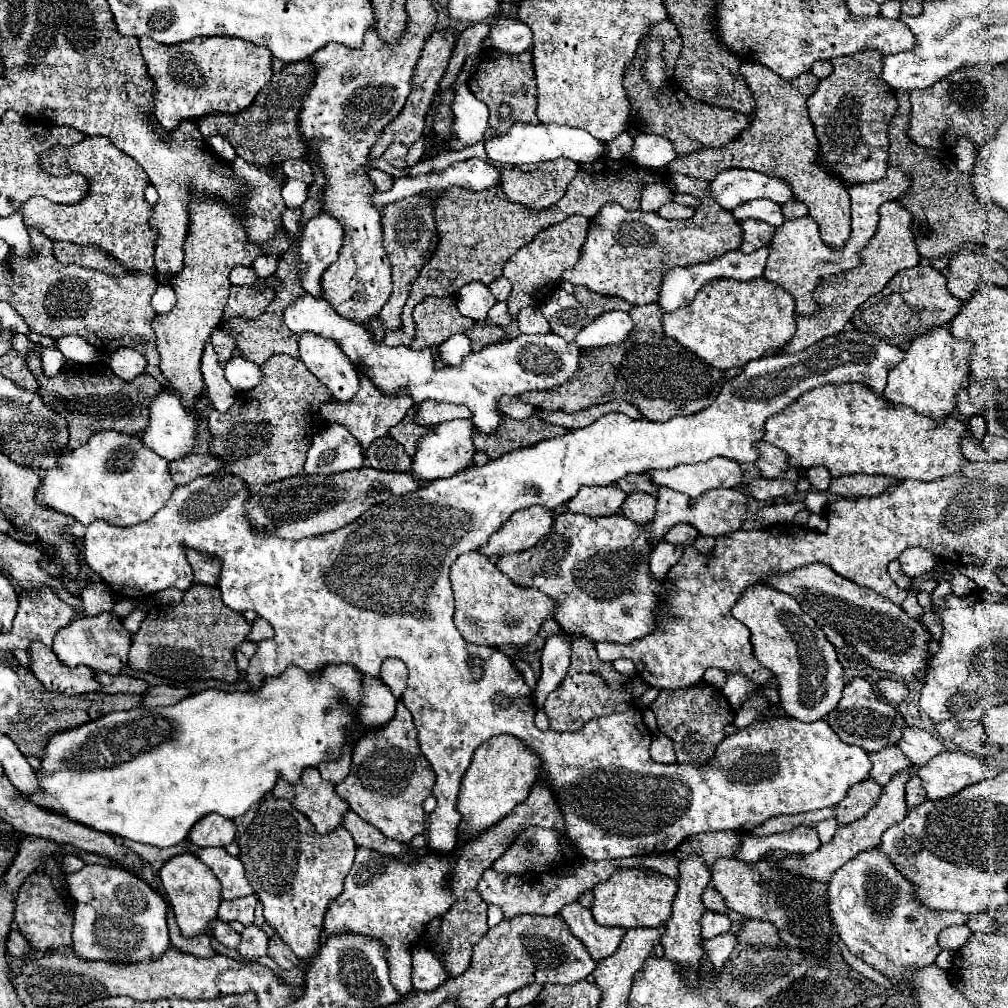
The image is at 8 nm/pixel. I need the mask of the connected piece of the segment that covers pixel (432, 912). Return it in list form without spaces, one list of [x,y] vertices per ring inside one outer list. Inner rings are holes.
[[[359,846],[355,864],[345,878],[343,892],[333,898],[325,914],[323,930],[327,934],[357,932],[383,940],[387,946],[391,984],[405,996],[413,990],[411,946],[423,934],[425,926],[453,904],[453,896],[445,888],[445,876],[451,868],[453,862],[431,850],[425,850],[425,856],[419,852],[417,856],[393,858]]]

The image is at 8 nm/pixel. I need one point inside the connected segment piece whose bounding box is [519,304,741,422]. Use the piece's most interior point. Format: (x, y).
(649, 370)

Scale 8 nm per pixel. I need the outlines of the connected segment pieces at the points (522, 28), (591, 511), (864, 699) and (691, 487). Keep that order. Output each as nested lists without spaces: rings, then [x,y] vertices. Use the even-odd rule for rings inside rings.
[[[497,16],[489,22],[489,40],[491,48],[497,48],[507,54],[519,54],[532,46],[533,33],[527,24],[523,24],[517,18],[509,16]]]
[[[615,484],[605,488],[585,486],[577,492],[573,500],[569,500],[567,510],[573,514],[585,514],[585,516],[613,516],[621,512],[621,504],[625,496],[627,494]]]
[[[853,678],[843,688],[843,696],[837,708],[825,716],[825,722],[837,732],[843,742],[855,744],[865,752],[877,752],[885,746],[897,744],[901,740],[901,730],[905,728],[903,716],[891,704],[879,700],[873,686],[865,678]]]
[[[711,458],[707,462],[683,464],[671,470],[657,470],[647,474],[653,484],[669,486],[671,490],[683,492],[691,498],[697,498],[711,488],[733,488],[743,478],[739,464],[729,458]]]

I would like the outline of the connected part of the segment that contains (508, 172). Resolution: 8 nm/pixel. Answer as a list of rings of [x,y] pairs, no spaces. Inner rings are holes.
[[[557,158],[553,162],[539,162],[539,164],[525,164],[525,166],[513,166],[513,168],[499,168],[501,172],[501,188],[505,196],[513,202],[521,202],[529,206],[531,210],[545,210],[553,206],[567,190],[569,182],[575,178],[579,166],[573,164],[573,160]]]

